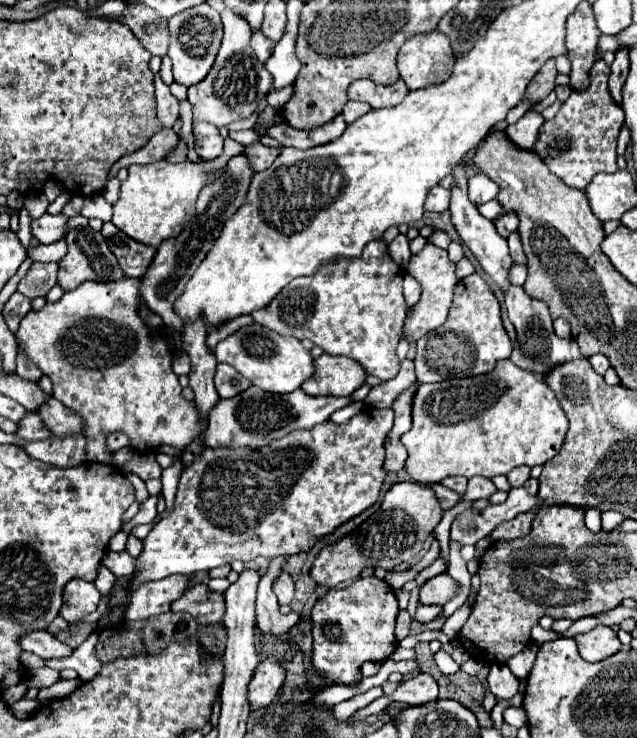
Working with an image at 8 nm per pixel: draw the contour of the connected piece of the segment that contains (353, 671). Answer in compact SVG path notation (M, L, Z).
M358 578L348 588L328 590L312 610L314 634L314 668L322 678L338 684L356 684L362 674L360 666L366 660L382 662L396 648L394 624L398 616L398 602L392 588L376 578Z

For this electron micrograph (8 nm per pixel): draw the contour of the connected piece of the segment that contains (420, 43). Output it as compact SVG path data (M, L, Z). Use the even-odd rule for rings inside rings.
M438 30L412 36L412 40L406 40L398 52L400 78L410 90L448 80L452 66L454 52L450 40Z

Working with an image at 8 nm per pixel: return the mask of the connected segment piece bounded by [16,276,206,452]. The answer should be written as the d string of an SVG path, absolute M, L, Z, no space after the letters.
M124 276L112 284L84 282L76 290L66 292L58 302L48 302L42 310L30 310L20 322L16 340L30 360L50 376L54 384L54 396L74 412L78 412L86 424L86 438L94 438L100 432L124 432L132 446L140 452L150 452L162 444L186 448L194 436L206 430L206 422L200 422L200 412L194 402L182 396L178 376L172 372L172 350L168 342L154 342L152 330L140 316L140 280Z

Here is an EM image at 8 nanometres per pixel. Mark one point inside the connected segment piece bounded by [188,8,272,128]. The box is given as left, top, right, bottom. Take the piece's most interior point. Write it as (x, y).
(238, 80)

